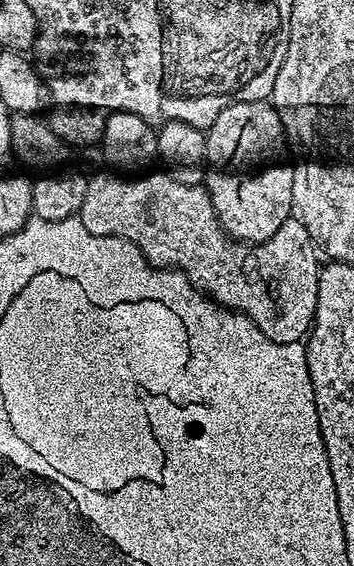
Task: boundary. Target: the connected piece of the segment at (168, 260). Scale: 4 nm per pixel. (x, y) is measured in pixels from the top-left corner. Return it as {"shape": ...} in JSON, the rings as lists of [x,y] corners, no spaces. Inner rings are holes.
{"shape":[[[122,173],[95,174],[87,178],[85,201],[78,218],[93,236],[117,236],[137,244],[152,266],[182,270],[184,276],[207,297],[229,310],[245,315],[269,340],[277,344],[302,343],[315,323],[317,288],[321,269],[320,251],[309,236],[309,228],[292,216],[264,242],[248,244],[231,237],[219,222],[206,185],[186,186],[174,174],[147,174],[144,178],[122,178]]]}

